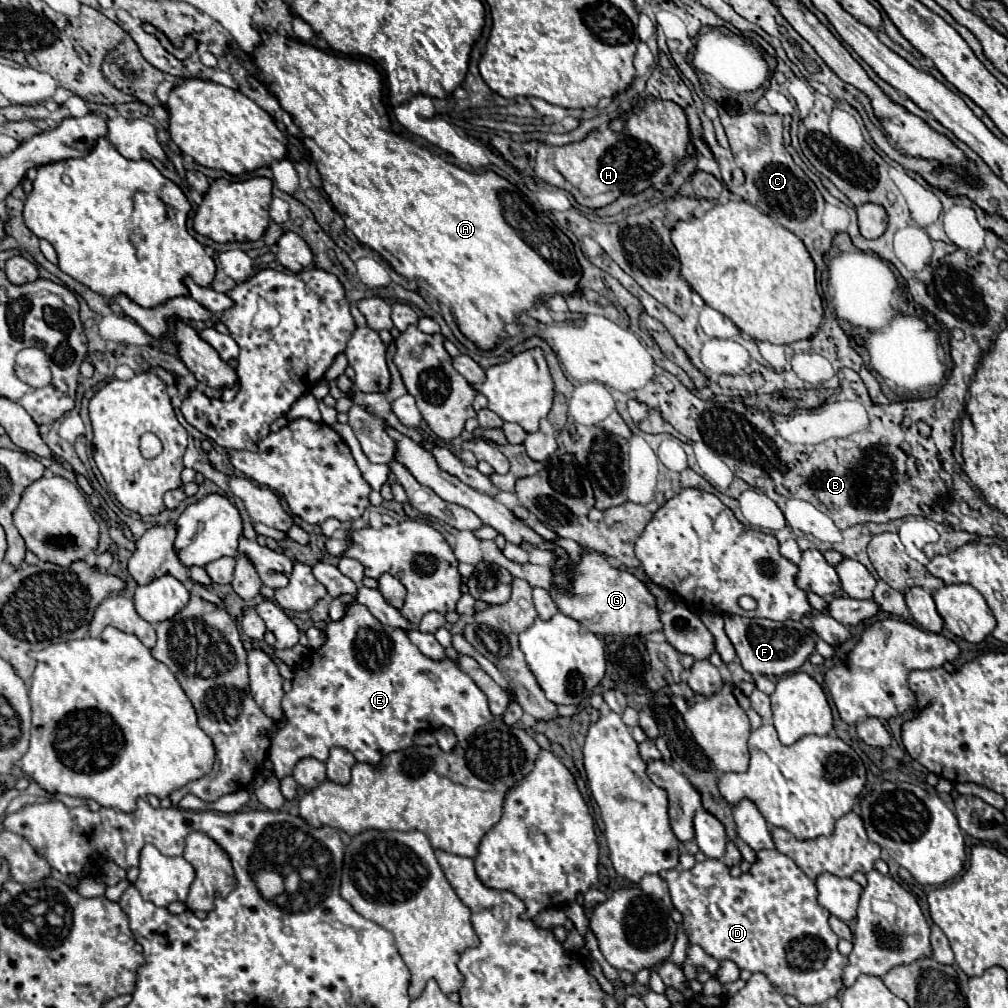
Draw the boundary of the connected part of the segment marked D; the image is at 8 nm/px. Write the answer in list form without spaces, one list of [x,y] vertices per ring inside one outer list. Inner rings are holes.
[[[779,850],[757,852],[751,870],[739,878],[733,878],[721,860],[707,858],[705,862],[697,862],[691,870],[667,870],[665,880],[669,884],[673,906],[683,914],[683,928],[689,942],[699,944],[707,954],[717,960],[733,960],[741,970],[763,972],[781,994],[791,994],[807,1006],[823,1004],[839,994],[847,958],[837,950],[839,938],[827,924],[829,912],[817,902],[815,882]]]

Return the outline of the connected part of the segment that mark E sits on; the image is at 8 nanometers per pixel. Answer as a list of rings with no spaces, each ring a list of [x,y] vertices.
[[[359,602],[347,606],[345,616],[337,622],[327,624],[325,644],[311,654],[311,660],[295,668],[293,688],[283,696],[283,712],[287,716],[285,728],[281,728],[271,738],[269,760],[279,780],[291,776],[293,766],[311,756],[319,762],[325,762],[333,746],[347,748],[357,762],[379,764],[381,758],[395,750],[411,747],[411,740],[417,730],[437,730],[447,726],[455,732],[457,740],[465,740],[479,726],[493,720],[491,710],[487,708],[487,696],[475,688],[475,682],[459,668],[451,658],[431,660],[413,646],[405,632],[399,628],[387,628]]]

